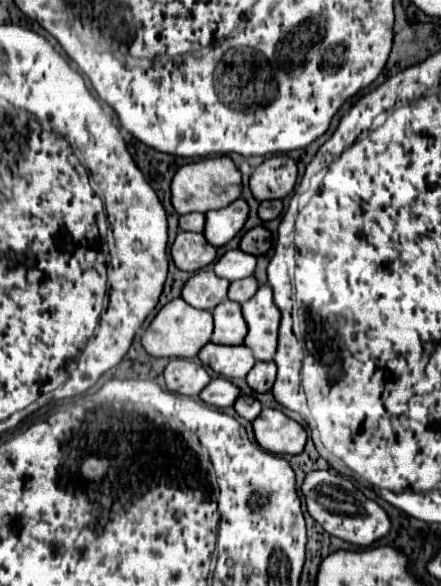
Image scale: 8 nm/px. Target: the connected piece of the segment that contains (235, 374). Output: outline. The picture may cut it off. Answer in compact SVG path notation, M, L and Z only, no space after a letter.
M208 343L200 349L198 359L202 365L210 367L214 373L226 379L244 379L254 367L256 359L244 345L216 345Z

